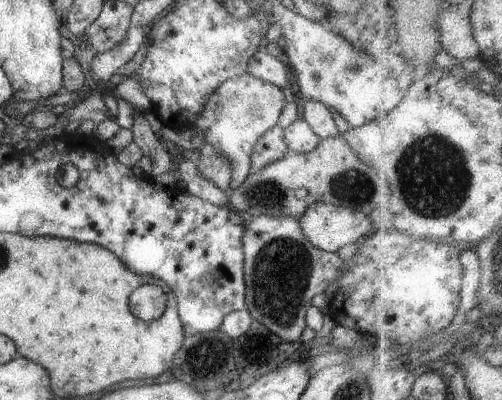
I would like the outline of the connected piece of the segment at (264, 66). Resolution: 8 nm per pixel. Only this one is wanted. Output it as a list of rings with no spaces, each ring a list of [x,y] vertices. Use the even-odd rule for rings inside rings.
[[[262,49],[249,57],[246,66],[247,74],[281,89],[290,85],[289,71],[290,67],[284,60],[276,59]]]

